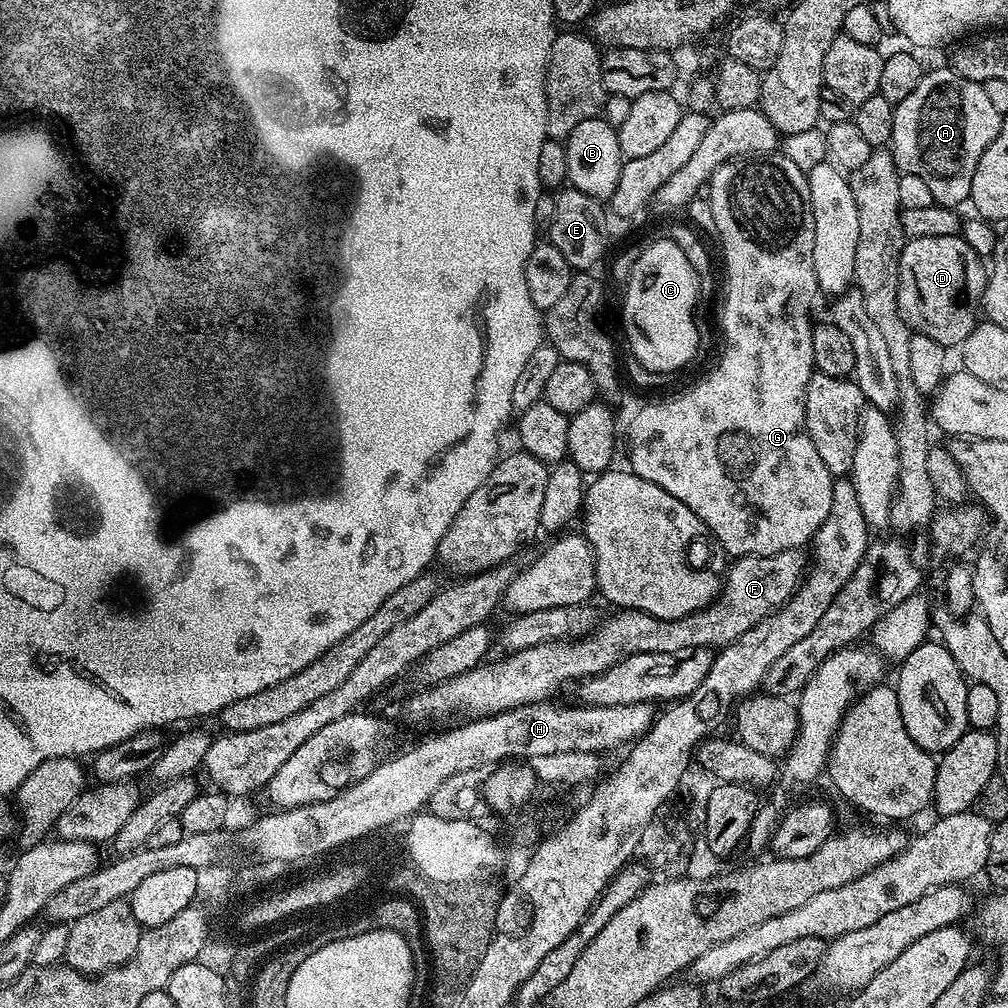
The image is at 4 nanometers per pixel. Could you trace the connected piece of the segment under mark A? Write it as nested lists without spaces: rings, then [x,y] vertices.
[[[951,67],[936,68],[925,71],[922,82],[918,82],[918,86],[914,86],[914,91],[902,98],[902,102],[895,105],[896,113],[894,114],[894,130],[892,131],[892,142],[890,151],[896,167],[901,173],[909,172],[910,174],[918,174],[918,178],[926,181],[926,186],[930,186],[930,194],[934,194],[937,204],[946,204],[949,206],[960,206],[960,203],[967,201],[970,197],[970,182],[974,182],[974,170],[978,170],[978,158],[982,158],[982,154],[986,154],[986,146],[990,146],[990,142],[994,142],[994,138],[998,138],[998,130],[1002,114],[996,107],[990,103],[983,84],[974,82],[970,78],[962,78],[957,72],[953,72]]]

